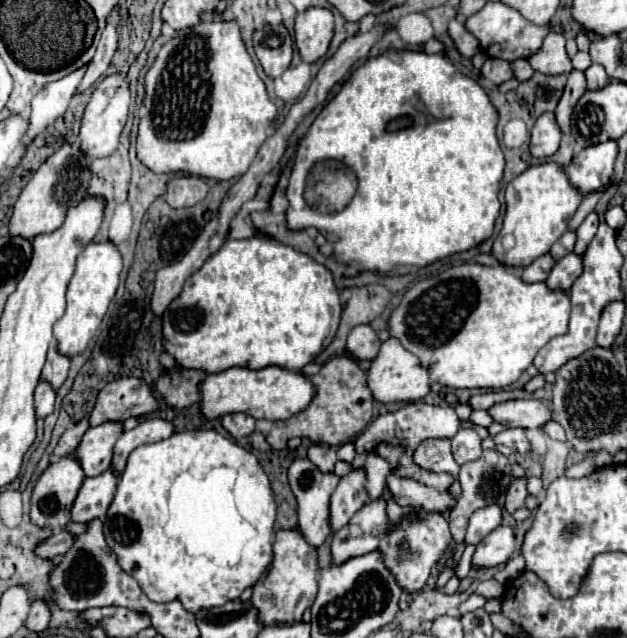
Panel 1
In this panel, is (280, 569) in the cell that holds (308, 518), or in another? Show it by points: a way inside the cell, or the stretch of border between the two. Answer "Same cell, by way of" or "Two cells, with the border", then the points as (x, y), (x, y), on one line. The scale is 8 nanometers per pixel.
Two cells, with the border (298, 527), (305, 540), (311, 546), (318, 549)

